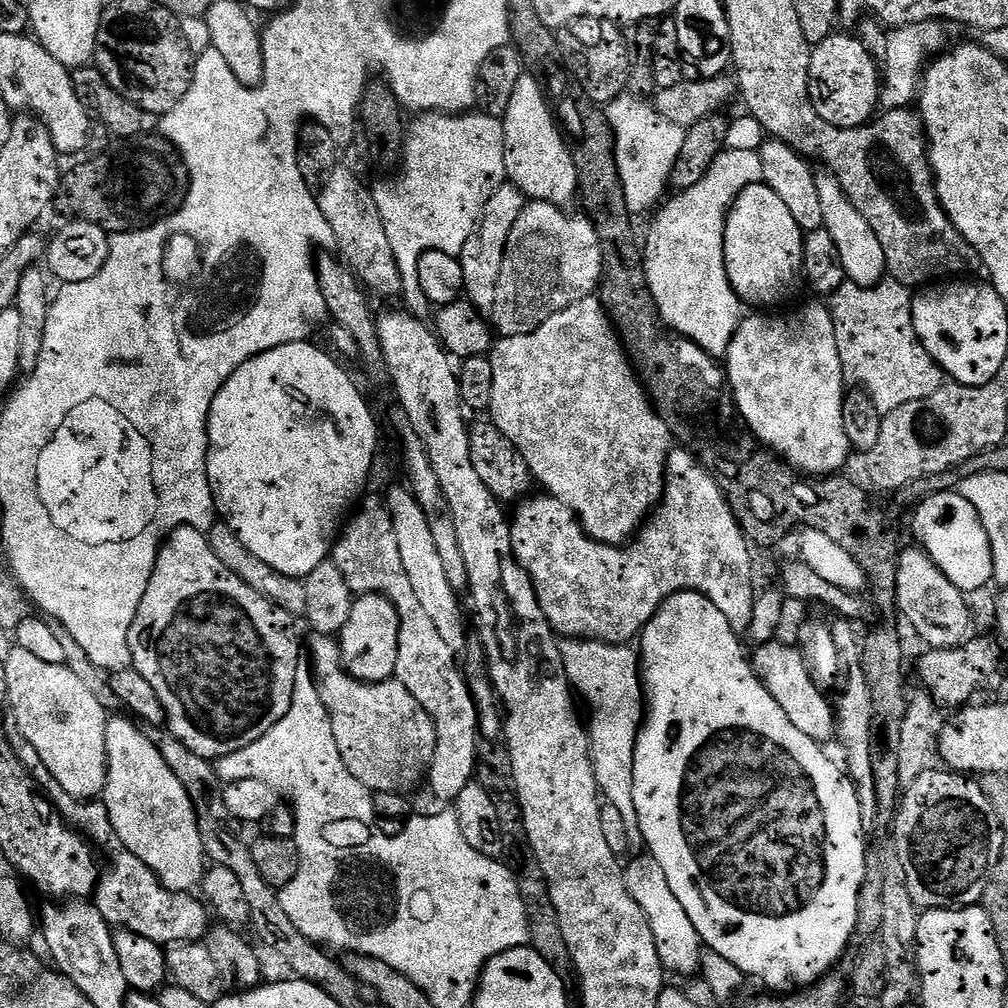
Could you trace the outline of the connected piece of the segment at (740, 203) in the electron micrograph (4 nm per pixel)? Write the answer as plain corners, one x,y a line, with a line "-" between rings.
768,184
746,186
742,194
732,204
728,211
726,234
724,235
724,261
726,274
730,278
730,286
745,305
757,304
757,309
772,310
775,304
784,304
796,292
796,287
802,284
804,270
804,231
794,222
789,208
770,190

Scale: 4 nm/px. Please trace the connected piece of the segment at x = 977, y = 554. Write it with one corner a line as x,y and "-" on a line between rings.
959,491
924,496
915,508
916,513
912,516
913,534
921,540
917,541
936,563
938,570
942,570
942,574
946,574
946,578
950,578
960,592
971,594
993,583
992,543
978,518
978,510
974,510
974,506
970,506
970,502
966,502

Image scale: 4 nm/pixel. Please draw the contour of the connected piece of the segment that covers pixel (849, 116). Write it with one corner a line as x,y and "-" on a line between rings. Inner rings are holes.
834,34
813,47
808,89
814,110
818,110
818,114
830,122
830,126
857,128
877,115
882,72
859,38
840,35

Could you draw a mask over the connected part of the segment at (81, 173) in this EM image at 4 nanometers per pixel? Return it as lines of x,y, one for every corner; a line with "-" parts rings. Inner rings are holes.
163,134
133,136
121,144
124,144
121,148
113,146
108,149
106,155
88,158
92,160
70,169
69,172
67,169
61,175
60,188
54,201
55,211
58,210
62,215
68,216
64,218
90,222
103,232
115,234
130,232
137,228
150,228
184,205
184,199
188,196
188,168
175,146

